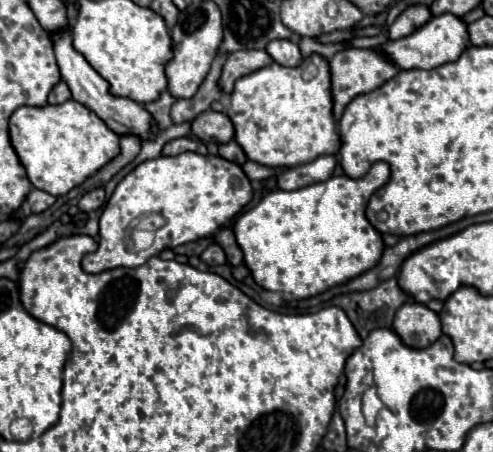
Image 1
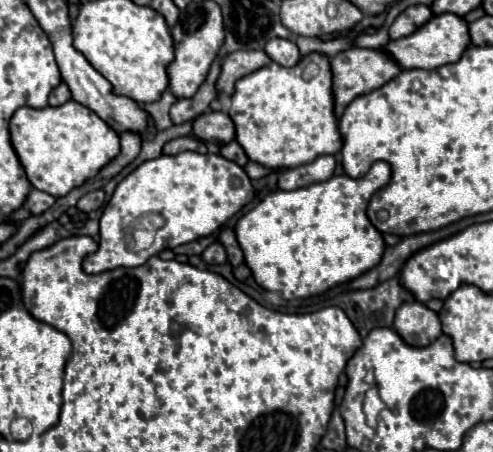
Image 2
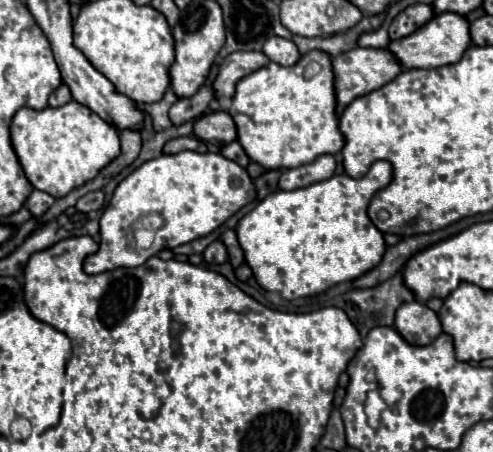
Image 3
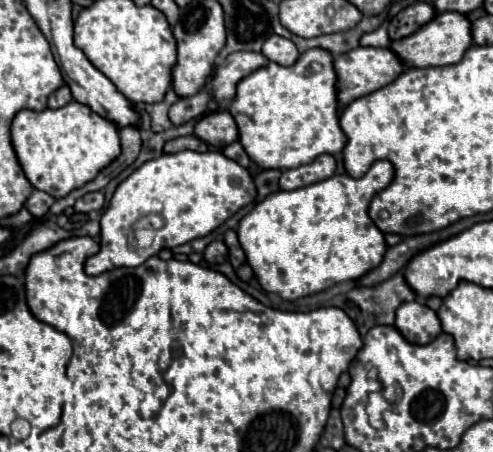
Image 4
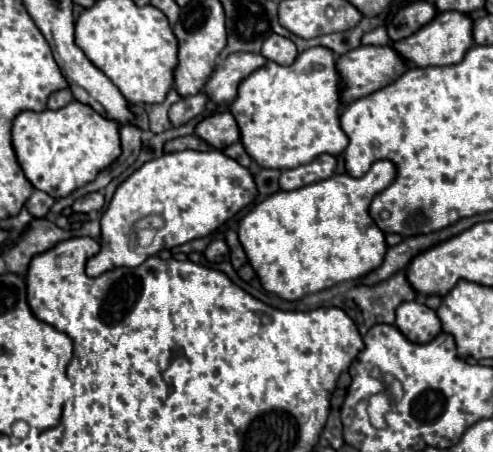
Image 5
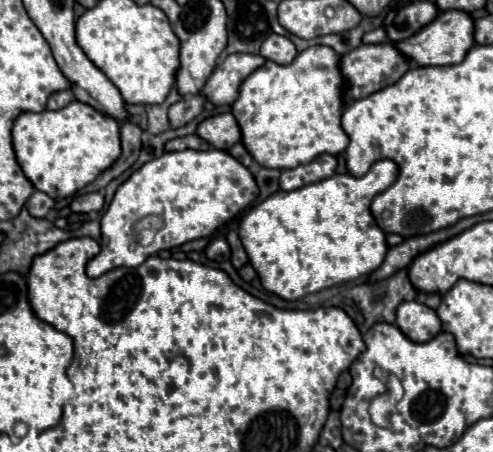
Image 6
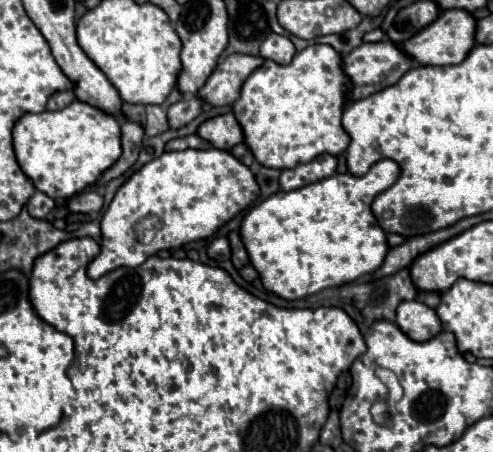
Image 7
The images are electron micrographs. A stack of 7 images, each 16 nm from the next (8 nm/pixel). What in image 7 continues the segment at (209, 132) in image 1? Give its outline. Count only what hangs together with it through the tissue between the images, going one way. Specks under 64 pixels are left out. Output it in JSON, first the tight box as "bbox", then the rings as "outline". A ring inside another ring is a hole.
{"bbox":[196,112,242,150],"outline":[[[232,112],[204,120],[198,126],[196,134],[220,150],[230,150],[232,146],[242,142],[242,130]]]}

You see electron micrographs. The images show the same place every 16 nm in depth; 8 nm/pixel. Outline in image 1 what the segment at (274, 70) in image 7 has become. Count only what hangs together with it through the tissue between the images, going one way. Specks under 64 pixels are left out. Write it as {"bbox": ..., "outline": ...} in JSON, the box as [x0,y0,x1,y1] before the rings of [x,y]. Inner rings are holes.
{"bbox":[226,56,340,166],"outline":[[[310,56],[296,68],[286,68],[274,62],[262,70],[242,76],[234,84],[226,114],[234,124],[234,140],[242,146],[248,160],[262,166],[298,166],[312,162],[322,154],[336,154],[340,146],[332,116],[330,68],[328,62],[320,56]]]}

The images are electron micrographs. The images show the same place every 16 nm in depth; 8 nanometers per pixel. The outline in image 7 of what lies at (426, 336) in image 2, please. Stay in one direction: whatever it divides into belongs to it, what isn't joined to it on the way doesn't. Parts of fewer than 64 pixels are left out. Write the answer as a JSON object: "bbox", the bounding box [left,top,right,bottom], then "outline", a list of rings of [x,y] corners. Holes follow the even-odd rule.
{"bbox":[396,300,442,342],"outline":[[[410,300],[400,304],[400,308],[396,310],[396,324],[410,340],[416,342],[430,340],[442,330],[436,312],[428,308],[422,300]]]}

